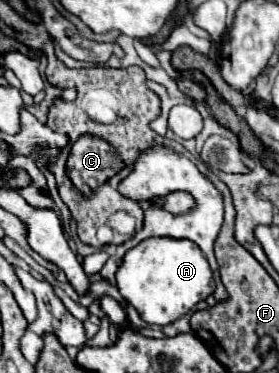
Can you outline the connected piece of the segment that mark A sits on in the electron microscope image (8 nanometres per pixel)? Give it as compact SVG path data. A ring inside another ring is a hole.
M145 239L129 249L117 271L117 289L149 325L169 325L215 291L205 255L187 239Z

